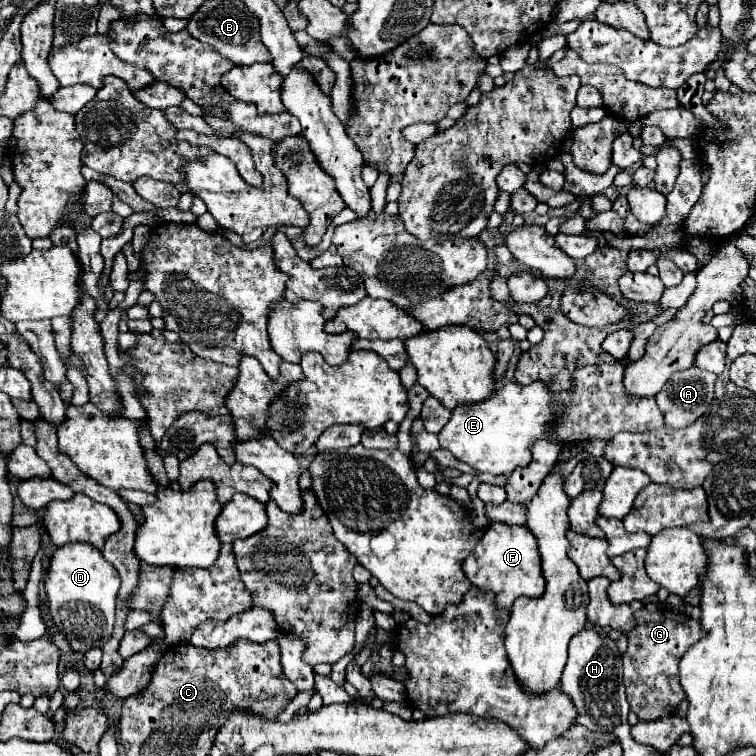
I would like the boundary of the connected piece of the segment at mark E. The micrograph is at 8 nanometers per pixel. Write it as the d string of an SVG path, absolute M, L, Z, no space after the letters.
M600 363L578 367L572 373L570 391L554 393L550 385L506 383L490 399L462 405L452 411L450 421L438 433L440 447L454 453L458 461L468 463L478 473L510 475L516 467L526 467L532 459L532 445L538 439L550 439L562 447L590 439L612 439L620 431L646 433L664 427L654 397L628 397L624 393L624 365Z

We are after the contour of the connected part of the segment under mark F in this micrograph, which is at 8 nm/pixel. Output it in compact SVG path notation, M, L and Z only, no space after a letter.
M500 521L490 523L476 549L464 561L466 577L478 589L490 589L496 593L496 605L510 609L520 595L540 597L544 593L544 575L540 569L540 553L536 537L524 525L504 525Z

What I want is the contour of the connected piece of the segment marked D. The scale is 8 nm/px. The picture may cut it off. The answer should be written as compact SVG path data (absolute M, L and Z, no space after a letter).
M68 543L58 547L52 553L44 587L52 619L66 635L74 651L86 653L88 649L100 647L108 637L112 637L120 575L112 563L104 561L100 549L88 543Z

